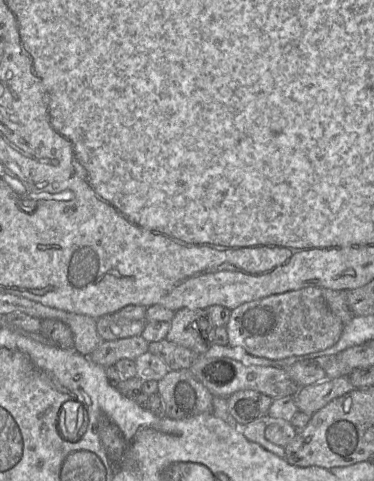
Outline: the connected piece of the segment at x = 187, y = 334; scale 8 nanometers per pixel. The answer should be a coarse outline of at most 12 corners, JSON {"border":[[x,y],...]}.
{"border":[[183,308],[166,339],[204,354],[216,326],[204,310]]}

